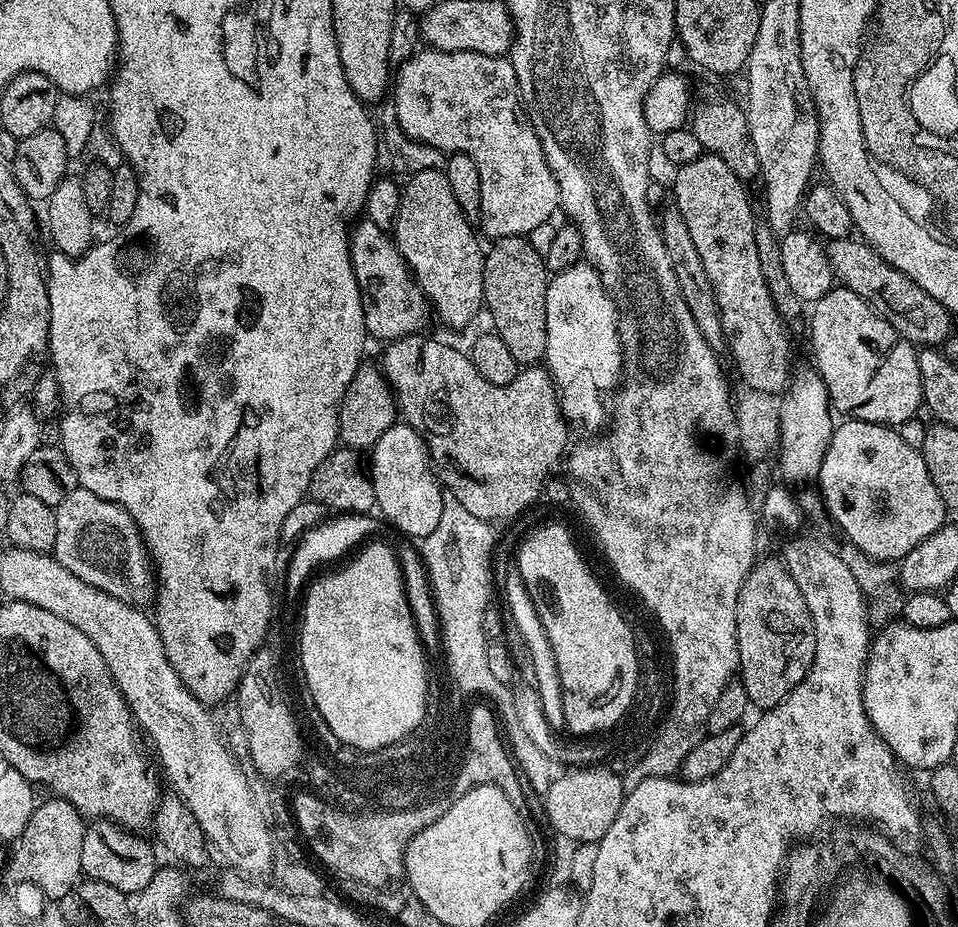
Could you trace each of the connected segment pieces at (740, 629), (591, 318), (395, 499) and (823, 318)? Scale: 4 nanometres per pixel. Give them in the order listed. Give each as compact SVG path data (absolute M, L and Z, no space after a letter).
M757 559L738 594L736 607L739 683L744 685L753 709L767 710L778 706L806 678L814 662L816 631L802 598L802 590L790 578L783 559Z
M579 262L555 273L549 279L546 290L546 354L544 360L560 397L560 408L569 425L585 428L588 434L596 434L606 424L603 396L621 383L624 371L622 347L622 323L616 317L613 293L606 287L601 275L587 262Z
M397 422L378 438L370 456L370 475L379 515L384 515L398 531L408 536L429 536L434 526L438 526L438 518L442 518L446 492L434 471L424 439L408 424Z
M834 286L822 299L811 305L812 321L808 324L808 340L812 343L814 370L828 391L831 407L841 417L898 426L913 419L924 402L922 378L916 357L917 349L895 332L894 326L867 304L858 294L843 286Z

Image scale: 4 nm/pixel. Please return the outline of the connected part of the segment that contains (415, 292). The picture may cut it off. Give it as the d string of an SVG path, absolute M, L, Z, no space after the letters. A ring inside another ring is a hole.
M367 218L361 219L357 228L353 227L348 241L350 262L354 270L354 278L358 282L358 290L362 298L362 314L366 322L366 330L373 341L387 342L403 336L414 336L421 331L420 320L430 316L430 305L424 291L416 285L416 277L408 268L408 263L396 248L396 241L385 229L379 228Z

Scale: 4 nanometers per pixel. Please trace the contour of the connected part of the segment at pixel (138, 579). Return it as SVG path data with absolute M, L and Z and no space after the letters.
M78 486L66 494L55 510L58 522L54 549L56 561L66 566L70 574L82 578L82 582L90 582L90 586L122 602L137 606L153 603L158 581L154 575L152 557L144 545L140 527L123 506L106 498L98 498L98 494L90 494L90 490Z

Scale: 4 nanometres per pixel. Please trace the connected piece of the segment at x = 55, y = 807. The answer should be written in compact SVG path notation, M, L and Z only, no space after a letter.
M47 799L33 807L22 834L15 841L16 853L8 864L8 884L34 883L46 899L63 901L71 892L73 895L82 876L82 838L86 820L70 802Z

